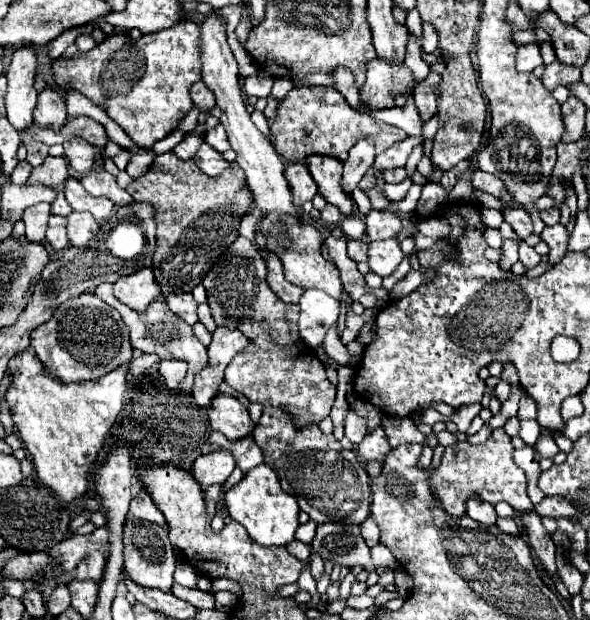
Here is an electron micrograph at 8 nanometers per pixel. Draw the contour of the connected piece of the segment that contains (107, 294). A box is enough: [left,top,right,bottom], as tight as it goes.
[95,283,207,393]

